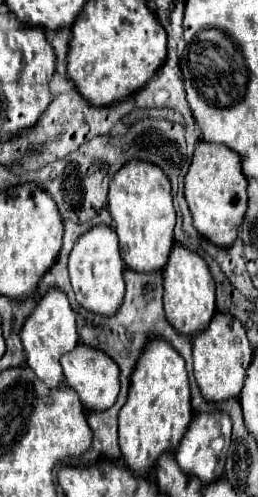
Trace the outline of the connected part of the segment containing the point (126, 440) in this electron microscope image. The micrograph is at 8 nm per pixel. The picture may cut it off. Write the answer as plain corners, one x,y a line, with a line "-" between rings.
152,337
144,345
138,365
134,367
128,401
120,409
118,417
120,451
126,465
134,469
134,473
146,473
156,465
156,459
162,453
172,453
178,447
178,441
182,439
182,433
186,433
192,417
190,387
184,361
180,353
168,345
168,341

